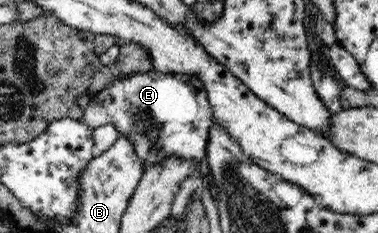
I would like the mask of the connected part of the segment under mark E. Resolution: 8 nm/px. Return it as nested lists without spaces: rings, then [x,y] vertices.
[[[149,69],[144,73],[119,75],[103,90],[90,95],[89,102],[83,104],[82,120],[86,126],[95,129],[104,124],[113,124],[120,135],[125,135],[133,145],[137,158],[142,160],[144,168],[163,162],[165,158],[184,158],[200,160],[205,157],[209,130],[214,121],[211,103],[207,99],[207,89],[199,77],[175,73],[163,73]]]

